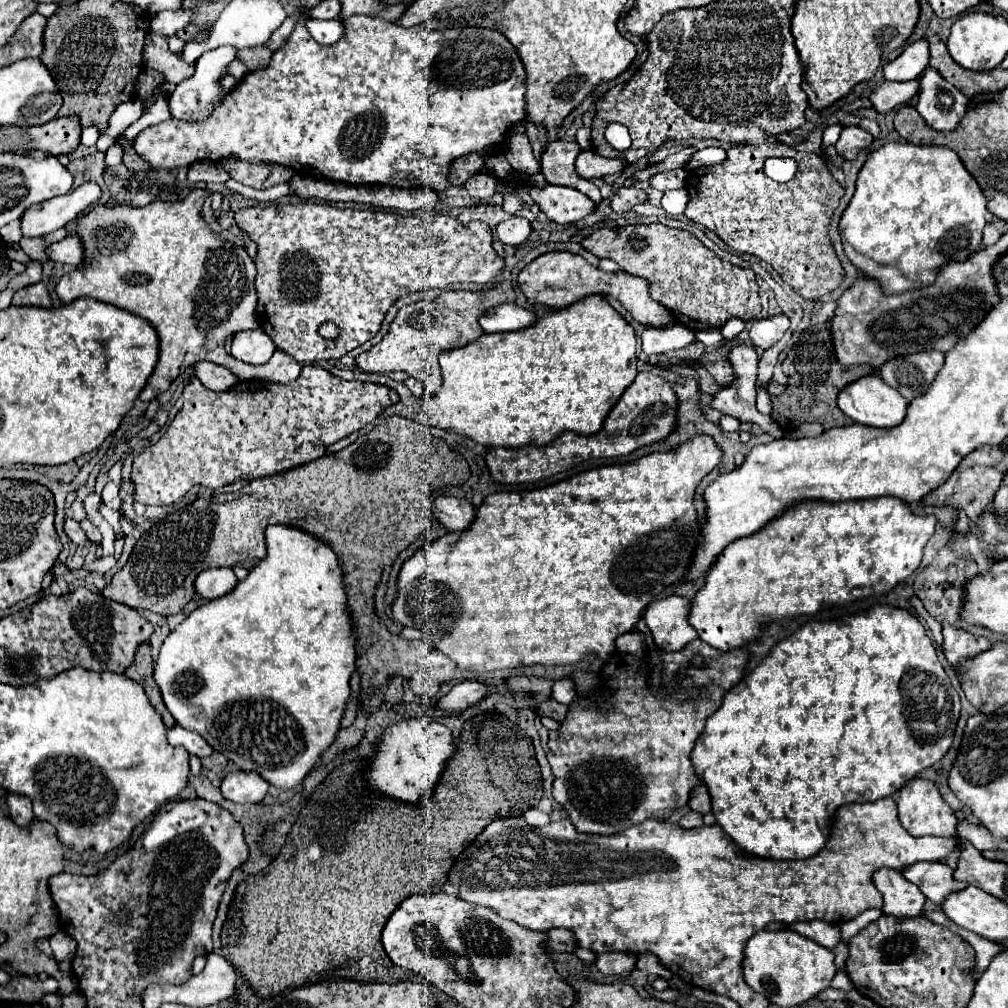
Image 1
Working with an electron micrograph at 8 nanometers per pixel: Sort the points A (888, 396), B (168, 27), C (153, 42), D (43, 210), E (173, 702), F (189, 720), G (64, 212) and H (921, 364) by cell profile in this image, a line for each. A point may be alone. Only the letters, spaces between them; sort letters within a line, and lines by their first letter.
A
B
C
D G
E F
H

